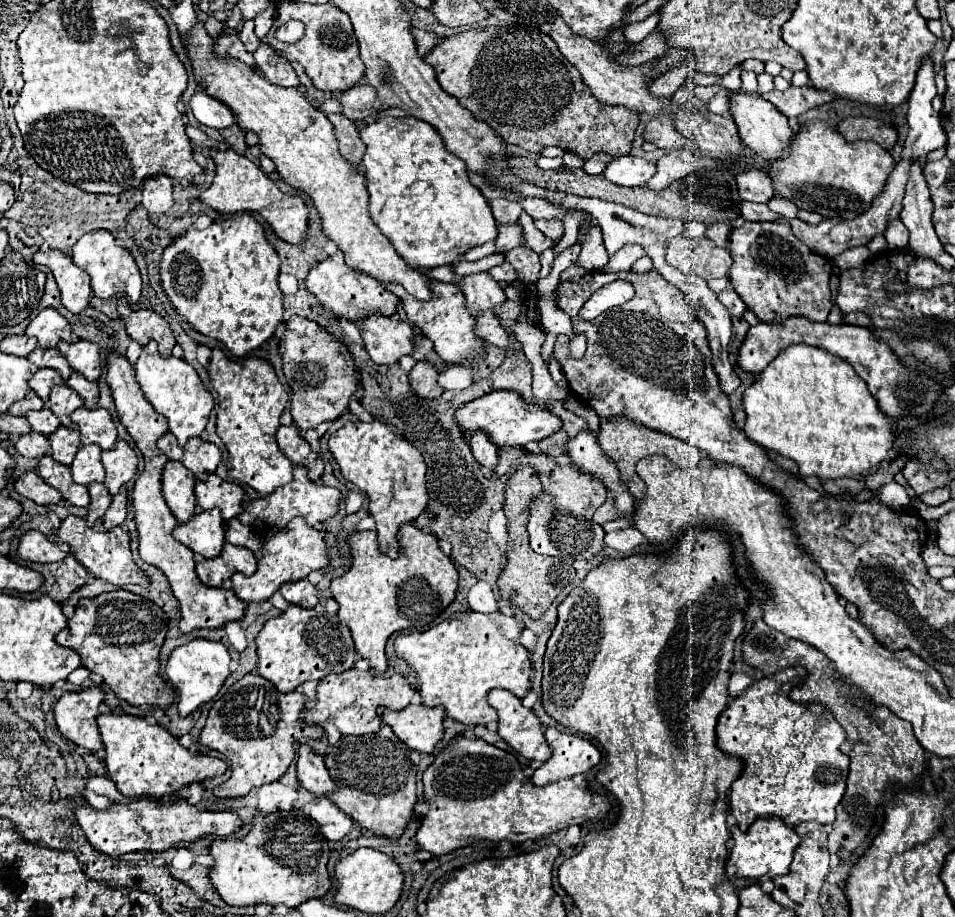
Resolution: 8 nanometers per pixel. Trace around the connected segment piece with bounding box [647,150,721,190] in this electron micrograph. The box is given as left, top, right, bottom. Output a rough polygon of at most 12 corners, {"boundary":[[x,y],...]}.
{"boundary":[[671,150],[657,160],[647,188],[663,190],[697,168],[721,166],[691,150]]}

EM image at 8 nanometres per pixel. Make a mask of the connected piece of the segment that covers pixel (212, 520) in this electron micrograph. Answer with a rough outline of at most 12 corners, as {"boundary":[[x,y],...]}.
{"boundary":[[199,512],[173,536],[203,558],[225,540],[221,512]]}

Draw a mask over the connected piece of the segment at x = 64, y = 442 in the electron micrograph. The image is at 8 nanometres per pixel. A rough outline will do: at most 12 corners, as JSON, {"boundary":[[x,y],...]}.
{"boundary":[[59,426],[47,438],[51,458],[69,466],[81,446],[79,430]]}

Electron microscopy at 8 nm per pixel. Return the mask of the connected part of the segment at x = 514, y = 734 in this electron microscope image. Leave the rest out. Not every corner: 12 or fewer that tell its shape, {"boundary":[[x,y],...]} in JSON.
{"boundary":[[495,688],[499,736],[529,760],[551,756],[539,718],[515,694]]}

